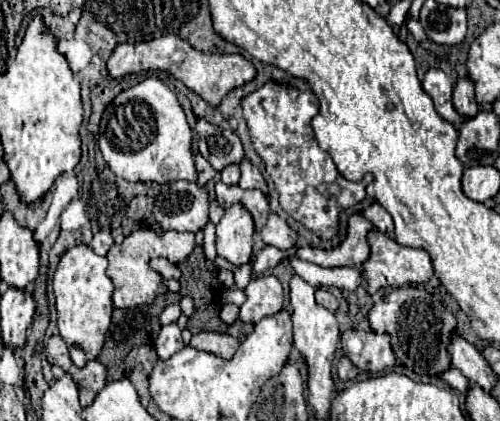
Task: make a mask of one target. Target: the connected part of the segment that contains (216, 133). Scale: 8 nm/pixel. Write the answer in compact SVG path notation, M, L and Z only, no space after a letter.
M199 119L195 129L199 135L199 153L213 165L215 171L243 159L241 139L233 131L219 129L205 119Z

